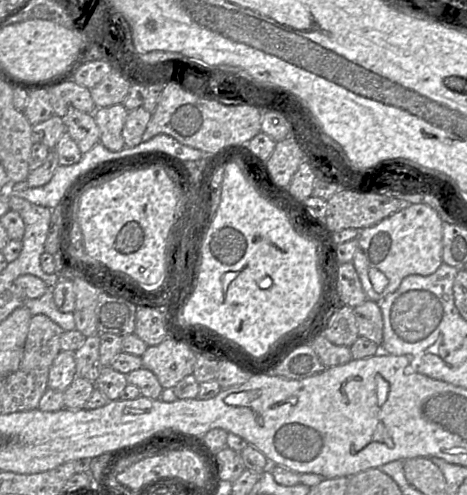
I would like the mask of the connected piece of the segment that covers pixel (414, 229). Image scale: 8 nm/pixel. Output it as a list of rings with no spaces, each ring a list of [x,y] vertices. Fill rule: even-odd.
[[[412,204],[360,230],[351,262],[367,299],[380,301],[394,292],[408,275],[427,276],[434,273],[443,263],[443,225],[435,209],[427,204]]]

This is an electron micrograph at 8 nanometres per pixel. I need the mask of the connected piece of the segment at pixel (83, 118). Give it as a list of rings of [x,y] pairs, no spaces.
[[[69,108],[62,119],[65,124],[65,130],[82,154],[88,152],[100,142],[100,130],[93,114],[87,114],[76,108]]]

